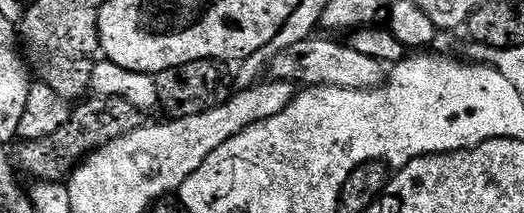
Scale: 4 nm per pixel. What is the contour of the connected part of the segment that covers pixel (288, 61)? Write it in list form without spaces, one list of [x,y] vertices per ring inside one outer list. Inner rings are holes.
[[[312,36],[308,40],[300,40],[300,44],[292,44],[292,48],[284,48],[270,61],[268,74],[279,82],[293,82],[303,87],[339,86],[349,90],[375,90],[385,83],[388,74],[383,63],[356,52],[345,41],[333,42],[333,37]]]

